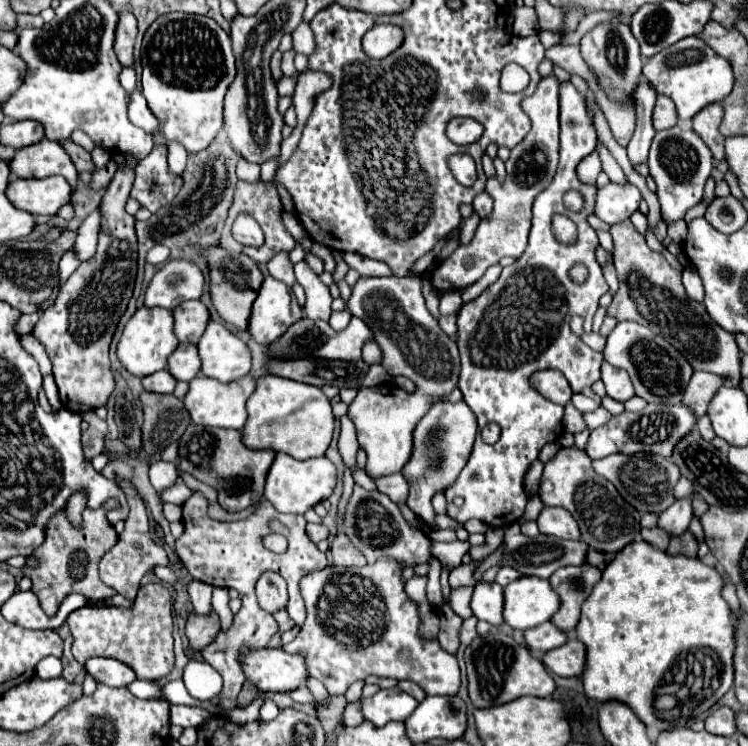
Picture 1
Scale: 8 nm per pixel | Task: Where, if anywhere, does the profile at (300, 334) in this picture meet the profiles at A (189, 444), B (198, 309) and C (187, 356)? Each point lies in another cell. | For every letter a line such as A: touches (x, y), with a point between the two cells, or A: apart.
A: apart
B: apart
C: apart

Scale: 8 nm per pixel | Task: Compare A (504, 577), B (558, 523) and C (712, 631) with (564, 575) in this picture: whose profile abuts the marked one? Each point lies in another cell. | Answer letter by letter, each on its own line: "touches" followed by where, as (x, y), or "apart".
A: apart
B: apart
C: touches (584, 601)

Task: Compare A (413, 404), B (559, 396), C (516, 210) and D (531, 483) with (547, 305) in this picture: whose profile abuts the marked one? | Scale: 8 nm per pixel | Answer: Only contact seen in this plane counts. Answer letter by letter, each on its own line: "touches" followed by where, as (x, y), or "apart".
A: touches (459, 361)
B: touches (545, 396)
C: touches (552, 177)
D: touches (524, 477)

